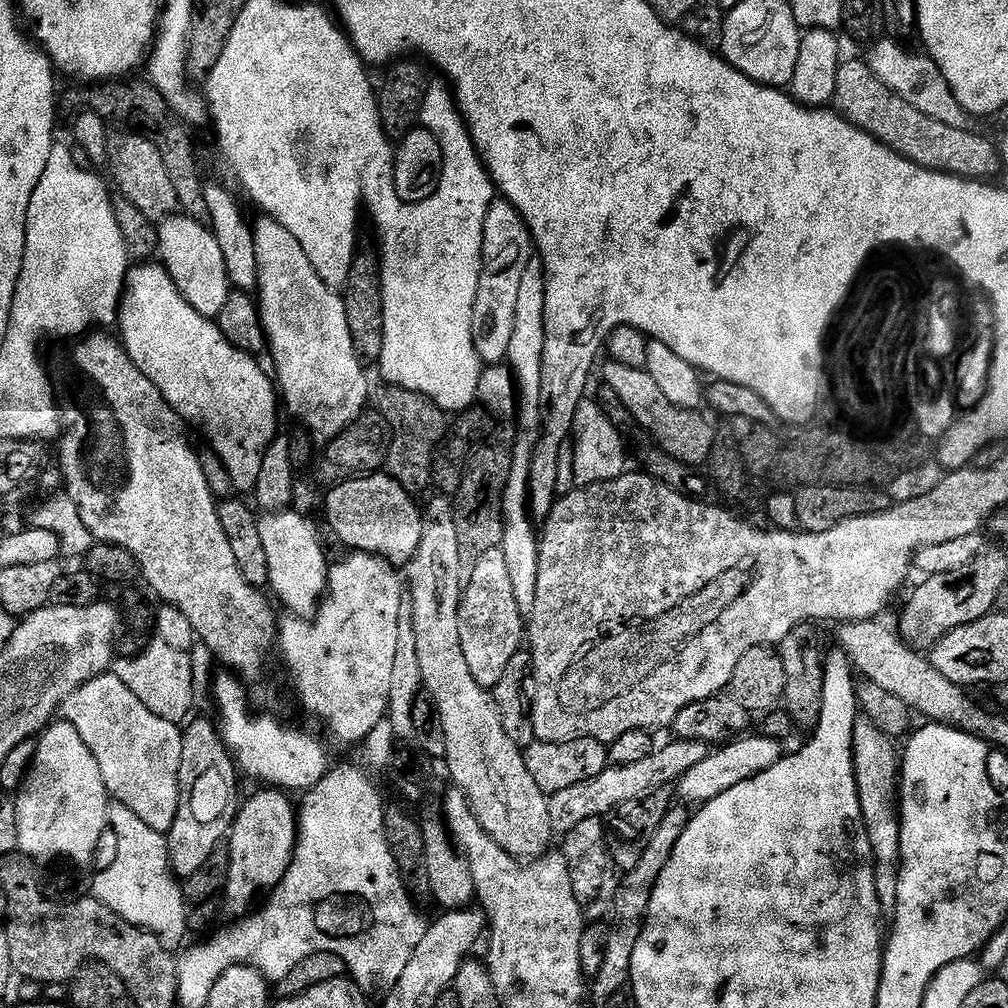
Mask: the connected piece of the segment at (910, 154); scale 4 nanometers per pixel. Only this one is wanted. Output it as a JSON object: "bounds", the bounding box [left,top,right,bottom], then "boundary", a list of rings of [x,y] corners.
{"bounds":[834,63,1000,181],"boundary":[[[845,63],[840,67],[834,104],[862,131],[876,137],[899,156],[905,156],[907,160],[921,164],[924,168],[931,168],[933,172],[947,172],[979,181],[992,178],[988,176],[996,176],[1000,172],[1000,152],[986,137],[979,136],[976,130],[958,130],[922,114],[910,106],[910,102],[890,91],[872,73],[867,63]]]}

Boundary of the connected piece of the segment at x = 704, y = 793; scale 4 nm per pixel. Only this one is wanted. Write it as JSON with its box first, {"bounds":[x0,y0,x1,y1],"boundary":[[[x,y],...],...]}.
{"bounds":[678,736,786,806],"boundary":[[[744,736],[741,738],[741,740],[734,741],[733,744],[728,744],[728,745],[727,744],[728,743],[725,743],[723,746],[720,746],[720,747],[725,746],[725,748],[720,748],[717,750],[717,752],[716,749],[709,751],[708,757],[706,757],[706,759],[704,759],[702,762],[698,762],[698,766],[694,766],[694,770],[690,770],[688,773],[685,774],[685,776],[682,777],[681,780],[679,780],[678,789],[680,788],[680,796],[682,799],[685,800],[685,801],[681,800],[681,801],[683,801],[685,805],[693,806],[692,804],[696,804],[695,806],[703,806],[707,804],[709,800],[718,798],[718,794],[726,794],[726,790],[734,790],[734,786],[738,786],[738,782],[746,782],[750,778],[754,778],[758,774],[762,774],[766,770],[770,770],[770,766],[774,766],[775,764],[777,764],[777,762],[779,762],[780,760],[780,757],[785,755],[786,752],[786,748],[783,748],[783,746],[780,745],[778,741],[771,740],[771,738],[768,736]]]}

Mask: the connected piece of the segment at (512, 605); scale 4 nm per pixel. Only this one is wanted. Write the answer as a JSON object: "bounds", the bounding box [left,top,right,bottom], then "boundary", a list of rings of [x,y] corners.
{"bounds":[459,547,526,690],"boundary":[[[501,547],[488,550],[471,567],[470,580],[464,586],[464,598],[459,610],[462,653],[470,666],[470,674],[478,686],[485,690],[495,689],[498,678],[510,666],[510,658],[520,651],[520,640],[526,636],[526,620],[520,617],[520,604],[514,594],[514,580]]]}

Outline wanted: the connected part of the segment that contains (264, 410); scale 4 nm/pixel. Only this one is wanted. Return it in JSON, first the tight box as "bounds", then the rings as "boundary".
{"bounds":[118,262,278,493],"boundary":[[[144,262],[139,266],[133,267],[128,273],[122,303],[118,313],[118,328],[124,331],[122,335],[122,343],[128,349],[128,357],[142,370],[142,374],[146,374],[150,378],[150,382],[154,382],[154,386],[166,398],[166,402],[176,411],[181,421],[193,424],[196,428],[201,428],[206,435],[212,439],[212,448],[216,451],[216,456],[232,471],[232,484],[240,492],[255,493],[256,484],[259,482],[259,472],[262,470],[264,454],[271,447],[272,442],[278,436],[276,430],[276,400],[278,404],[278,388],[274,383],[273,377],[268,376],[260,369],[260,364],[255,355],[245,354],[231,344],[224,336],[220,329],[219,323],[213,322],[209,317],[203,316],[198,310],[194,310],[194,306],[190,306],[190,302],[180,293],[180,287],[172,280],[171,273],[160,262]]]}

